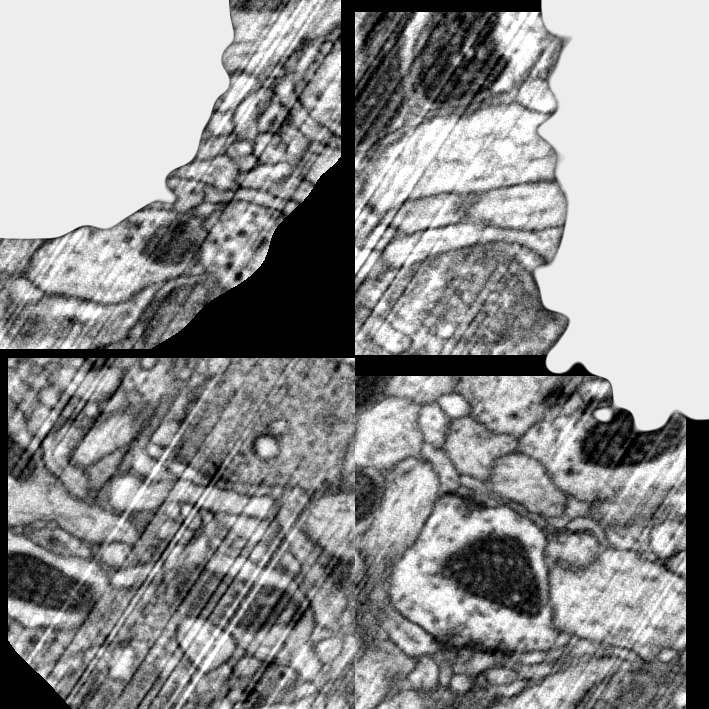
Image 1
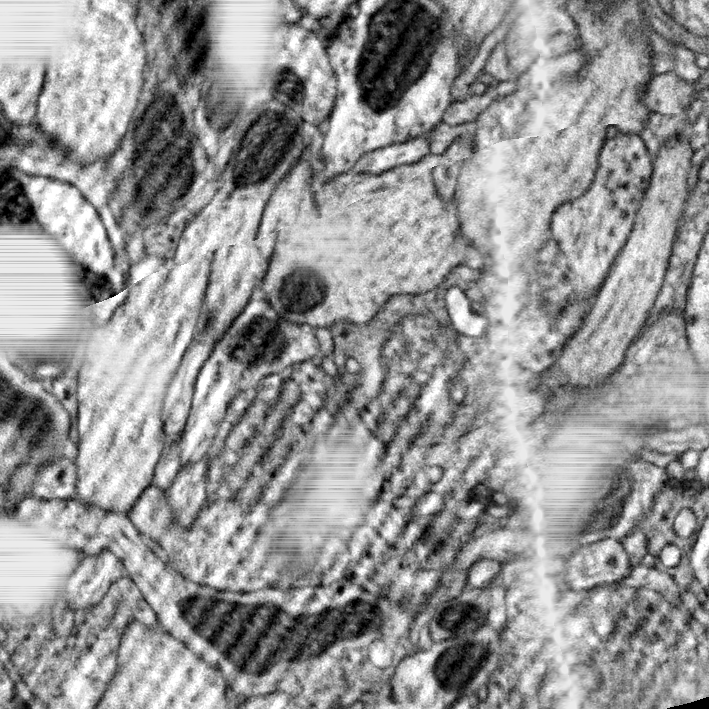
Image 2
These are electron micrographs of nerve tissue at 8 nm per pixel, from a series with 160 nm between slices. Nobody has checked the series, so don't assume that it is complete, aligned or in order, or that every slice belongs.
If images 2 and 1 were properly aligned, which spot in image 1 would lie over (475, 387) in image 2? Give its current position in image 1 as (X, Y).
(274, 454)

